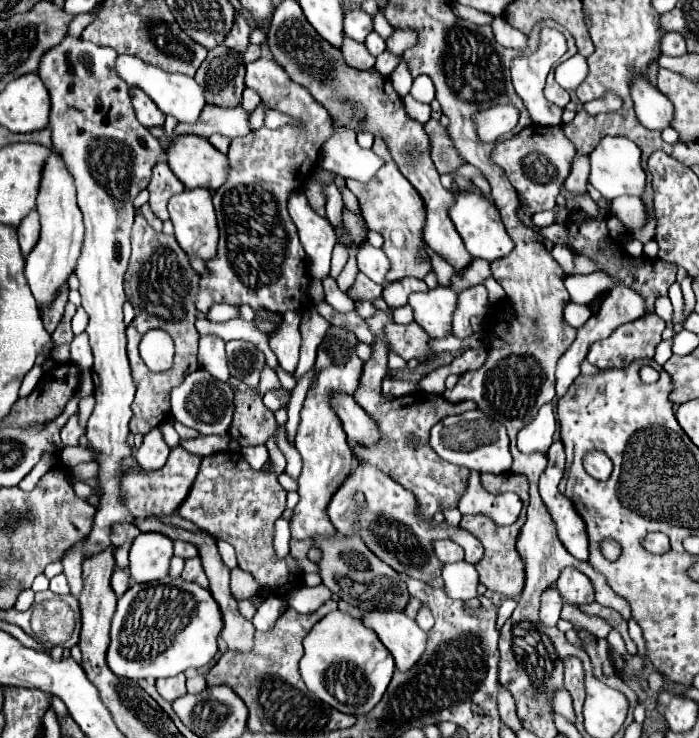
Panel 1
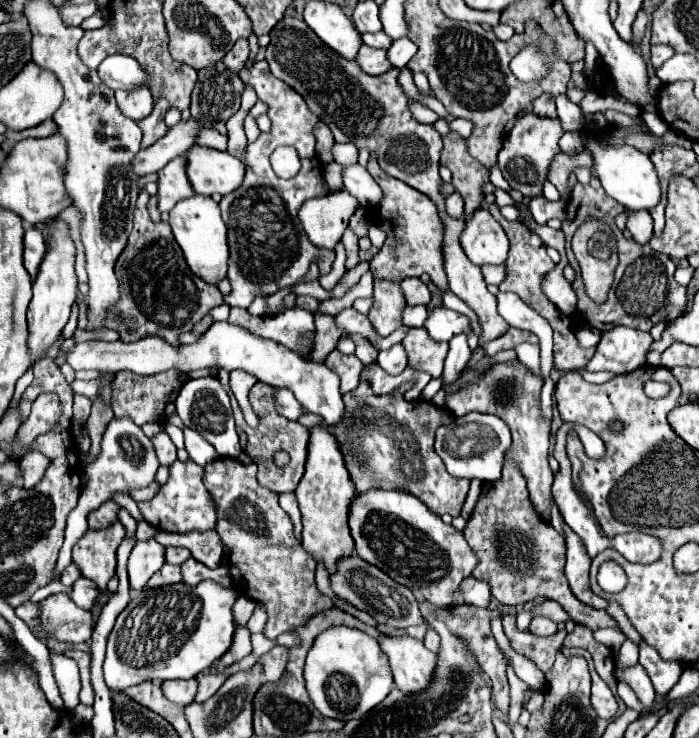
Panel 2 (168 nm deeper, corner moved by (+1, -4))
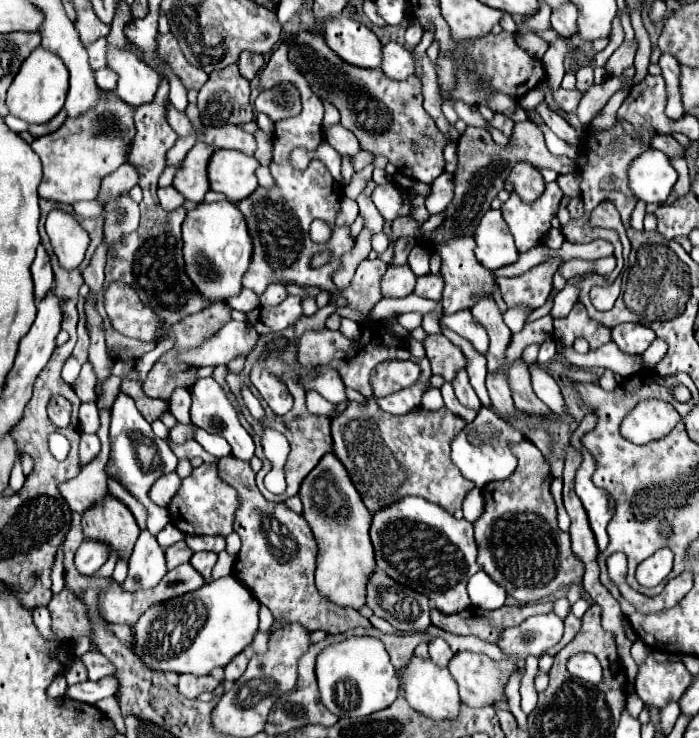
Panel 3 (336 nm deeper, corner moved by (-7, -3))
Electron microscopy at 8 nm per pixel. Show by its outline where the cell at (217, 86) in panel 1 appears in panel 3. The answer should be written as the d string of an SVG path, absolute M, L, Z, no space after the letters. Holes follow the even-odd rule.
M236 65L210 73L208 83L198 93L198 109L204 125L240 125L254 119L250 105L250 81L246 81Z

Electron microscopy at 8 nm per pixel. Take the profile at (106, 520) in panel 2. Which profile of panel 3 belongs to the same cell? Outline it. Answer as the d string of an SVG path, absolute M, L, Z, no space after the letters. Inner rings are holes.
M100 411L100 429L98 429L98 437L102 443L100 453L88 465L82 467L78 477L60 485L60 493L68 501L72 513L82 515L90 507L102 503L104 497L108 495L106 487L108 477L104 473L104 465L108 463L108 453L110 453L110 441L108 441L110 417L110 411Z

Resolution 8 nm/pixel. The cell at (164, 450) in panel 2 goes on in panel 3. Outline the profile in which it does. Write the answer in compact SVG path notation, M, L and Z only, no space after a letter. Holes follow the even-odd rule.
M180 423L174 429L170 429L170 435L168 435L168 439L176 445L182 445L190 437L192 437L192 429L188 425L180 425Z

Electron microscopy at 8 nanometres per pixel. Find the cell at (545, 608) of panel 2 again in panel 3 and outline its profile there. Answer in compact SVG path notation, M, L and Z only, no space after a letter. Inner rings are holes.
M542 601L542 603L530 603L526 607L500 607L496 611L484 611L478 607L468 607L460 613L440 613L438 609L432 609L430 617L432 623L444 631L450 631L454 635L474 635L482 641L496 643L502 635L504 629L520 625L524 619L530 615L538 613L552 613L554 603L552 601Z

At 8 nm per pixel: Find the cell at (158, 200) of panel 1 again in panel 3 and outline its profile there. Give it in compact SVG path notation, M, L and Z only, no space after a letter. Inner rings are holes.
M196 143L186 159L182 161L180 169L176 171L174 183L172 187L184 195L186 201L194 201L194 203L202 203L206 191L210 189L208 185L208 177L206 177L206 165L210 155L216 151L216 147L204 145L204 143Z

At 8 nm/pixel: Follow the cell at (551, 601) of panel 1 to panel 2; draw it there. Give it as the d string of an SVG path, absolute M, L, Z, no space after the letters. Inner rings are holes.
M536 616L536 618L532 618L532 622L530 622L530 626L528 626L528 632L530 634L536 634L536 636L540 636L540 638L546 638L546 636L552 636L552 634L556 634L556 624L550 620L550 618L544 618L544 616Z

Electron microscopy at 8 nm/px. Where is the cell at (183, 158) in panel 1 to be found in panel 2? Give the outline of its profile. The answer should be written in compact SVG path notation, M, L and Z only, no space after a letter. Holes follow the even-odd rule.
M192 146L186 158L188 178L196 194L212 196L214 192L218 192L224 196L236 190L244 180L244 164L228 152Z

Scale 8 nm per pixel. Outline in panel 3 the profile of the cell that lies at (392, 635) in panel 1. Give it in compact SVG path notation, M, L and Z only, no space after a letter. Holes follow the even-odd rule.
M412 655L410 661L400 669L400 677L402 677L402 691L406 701L410 703L412 709L432 717L432 719L452 719L458 713L460 707L460 697L458 697L458 689L456 689L456 681L452 679L450 671L446 667L436 665L430 657L418 657Z

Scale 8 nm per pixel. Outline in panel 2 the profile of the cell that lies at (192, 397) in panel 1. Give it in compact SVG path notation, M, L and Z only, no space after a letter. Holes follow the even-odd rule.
M214 376L188 380L178 392L176 414L180 416L184 426L196 430L202 438L206 438L216 448L216 452L220 456L228 456L228 458L240 456L242 446L238 442L236 430L234 430L234 416L232 416L232 408L230 408L230 398Z

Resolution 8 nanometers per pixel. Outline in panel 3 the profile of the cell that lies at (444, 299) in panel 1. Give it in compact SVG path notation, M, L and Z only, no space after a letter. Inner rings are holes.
M468 309L464 311L458 311L458 313L452 313L452 315L444 315L440 319L440 325L462 335L464 339L468 339L476 351L480 353L486 353L488 349L488 335L484 331L484 327L480 327L474 319L472 319L472 313Z

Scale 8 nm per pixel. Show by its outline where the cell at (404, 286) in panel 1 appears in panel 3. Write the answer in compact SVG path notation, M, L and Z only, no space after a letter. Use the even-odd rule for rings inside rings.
M430 273L430 275L424 275L424 277L418 277L416 279L414 293L420 295L420 297L426 297L426 299L432 299L432 301L440 301L442 287L444 287L442 277Z

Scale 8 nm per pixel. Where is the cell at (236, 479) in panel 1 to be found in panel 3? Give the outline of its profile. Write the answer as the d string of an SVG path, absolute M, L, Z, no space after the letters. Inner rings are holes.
M234 455L218 461L218 475L230 487L238 491L238 509L234 517L234 531L242 539L234 575L256 595L256 599L274 611L274 621L282 627L300 623L308 631L322 629L326 633L344 633L350 627L368 627L364 619L352 607L340 607L326 601L314 585L316 541L310 525L302 515L288 509L284 503L272 503L264 499L254 481L254 471L248 461Z

